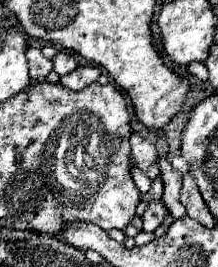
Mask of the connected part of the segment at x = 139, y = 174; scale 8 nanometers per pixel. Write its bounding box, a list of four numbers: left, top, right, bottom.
[131,163,151,193]

